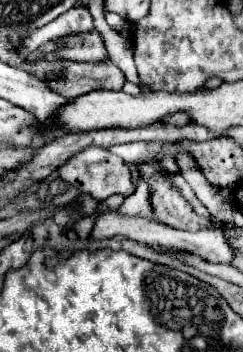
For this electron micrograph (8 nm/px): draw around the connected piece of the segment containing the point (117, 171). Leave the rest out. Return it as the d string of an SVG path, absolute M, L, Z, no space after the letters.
M90 146L88 150L84 150L84 154L76 154L76 158L72 158L70 162L66 162L60 168L60 178L68 184L72 184L80 194L88 194L94 200L102 202L112 194L120 194L120 196L130 196L134 194L136 186L132 182L132 172L130 166L124 164L122 158L114 156L112 152L104 150L104 148L94 148Z

